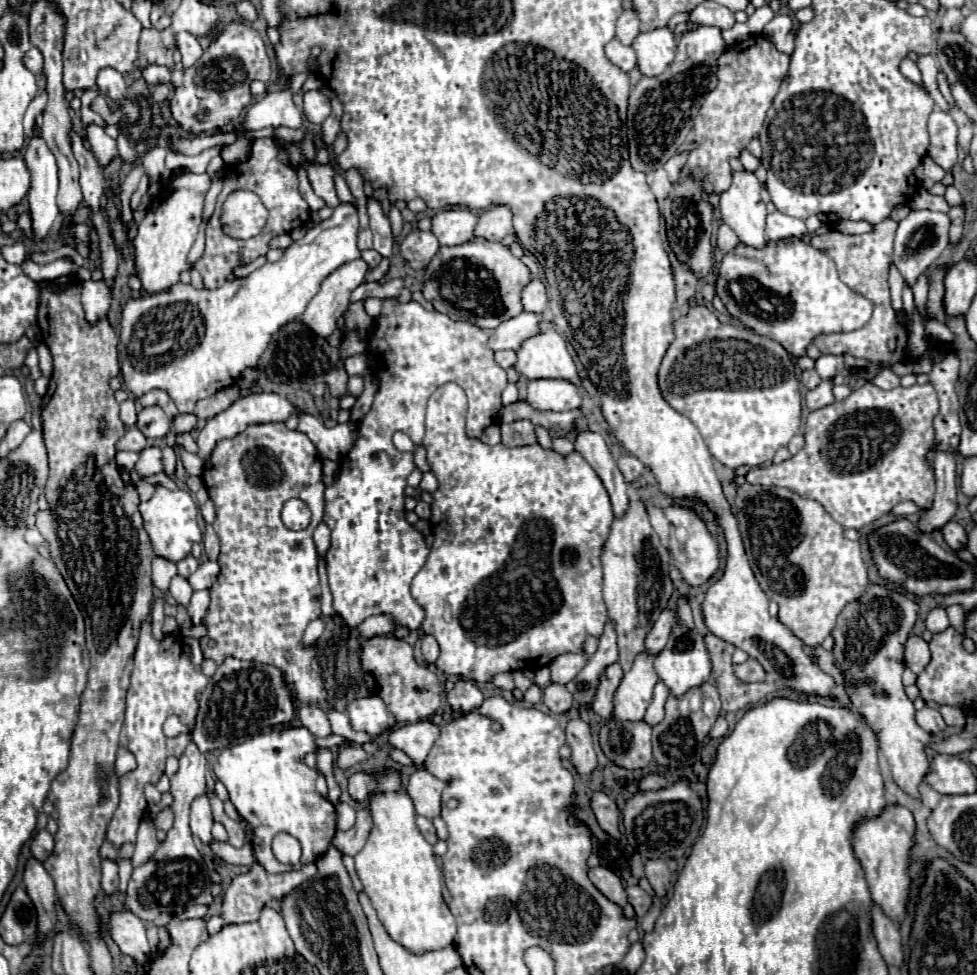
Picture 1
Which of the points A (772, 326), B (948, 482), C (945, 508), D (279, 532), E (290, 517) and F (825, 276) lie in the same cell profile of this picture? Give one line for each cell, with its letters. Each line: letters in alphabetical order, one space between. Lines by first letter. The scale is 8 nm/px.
A F
B C
D
E

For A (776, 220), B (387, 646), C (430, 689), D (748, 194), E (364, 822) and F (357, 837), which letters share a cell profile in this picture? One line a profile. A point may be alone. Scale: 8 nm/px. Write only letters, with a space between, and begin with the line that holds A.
A
B C
D
E F

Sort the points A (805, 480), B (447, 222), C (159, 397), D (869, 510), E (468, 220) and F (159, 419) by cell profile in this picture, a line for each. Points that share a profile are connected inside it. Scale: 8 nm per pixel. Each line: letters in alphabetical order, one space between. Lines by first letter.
A D
B E
C
F

